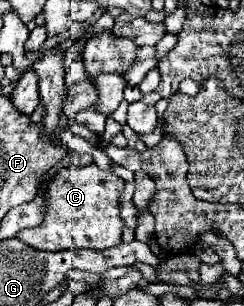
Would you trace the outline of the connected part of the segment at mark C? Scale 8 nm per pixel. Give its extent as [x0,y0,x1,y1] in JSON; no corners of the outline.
[18,163,126,249]

